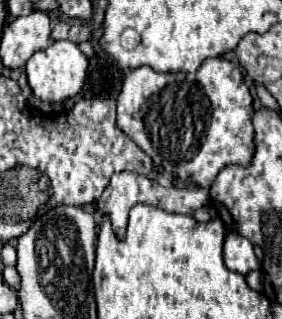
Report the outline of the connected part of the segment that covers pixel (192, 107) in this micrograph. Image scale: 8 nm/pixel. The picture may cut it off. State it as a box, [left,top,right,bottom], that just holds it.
[117,56,255,188]

